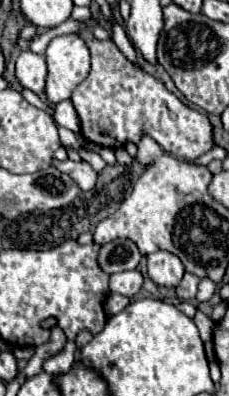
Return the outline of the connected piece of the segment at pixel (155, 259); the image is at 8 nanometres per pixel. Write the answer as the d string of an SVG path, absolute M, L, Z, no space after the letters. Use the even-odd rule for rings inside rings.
M155 251L147 255L147 275L155 285L161 287L177 287L183 279L183 263L167 251Z

